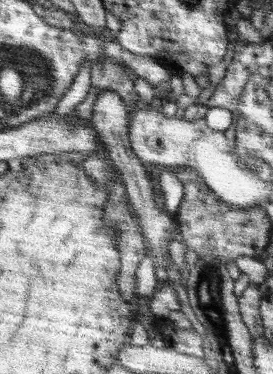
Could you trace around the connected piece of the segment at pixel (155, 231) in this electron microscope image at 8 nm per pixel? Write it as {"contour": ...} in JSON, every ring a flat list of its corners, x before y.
{"contour":[[105,92,102,93,96,101,94,101,94,114,92,117,92,125,93,131,98,135,98,139,104,143,103,149,108,151,108,155,110,155,114,167,122,173,122,178,127,187,127,196,130,198,132,207,135,209,136,217,140,220,140,227,143,228,144,238,146,239,146,243,148,243,148,249,150,249,150,255,154,257,154,261,156,261,156,265,160,267,164,267,166,271,166,265,172,265,172,257,170,257,170,248,172,239,172,229,174,229,174,225,176,225,176,221,170,216,167,212,164,212,162,208,158,208,156,206,155,196,154,196,154,185,148,177,148,173,146,173,146,168,144,168,143,161,138,158,138,155,134,153,131,145,130,138,130,128,129,128,129,113,130,108,123,102,123,99,120,98,116,93,113,92]]}

